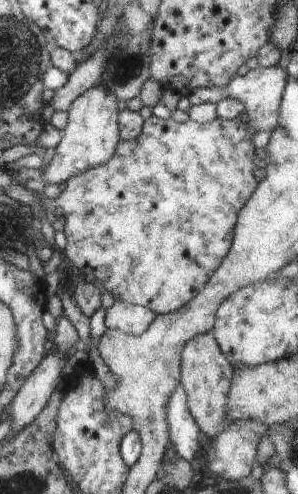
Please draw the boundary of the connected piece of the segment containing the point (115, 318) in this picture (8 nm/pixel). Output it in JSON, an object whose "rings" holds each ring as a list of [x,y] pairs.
{"rings":[[[120,299],[106,310],[105,326],[108,329],[117,329],[125,334],[139,336],[149,328],[156,315],[149,307],[145,308]]]}

